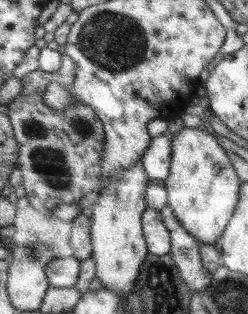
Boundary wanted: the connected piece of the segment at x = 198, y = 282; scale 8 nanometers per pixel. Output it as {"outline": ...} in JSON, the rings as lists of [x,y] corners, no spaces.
{"outline":[[[168,205],[159,211],[170,234],[170,258],[175,262],[184,282],[187,282],[191,294],[202,294],[203,290],[210,284],[213,273],[206,270],[202,264],[200,244],[192,237],[192,234],[185,231]]]}

